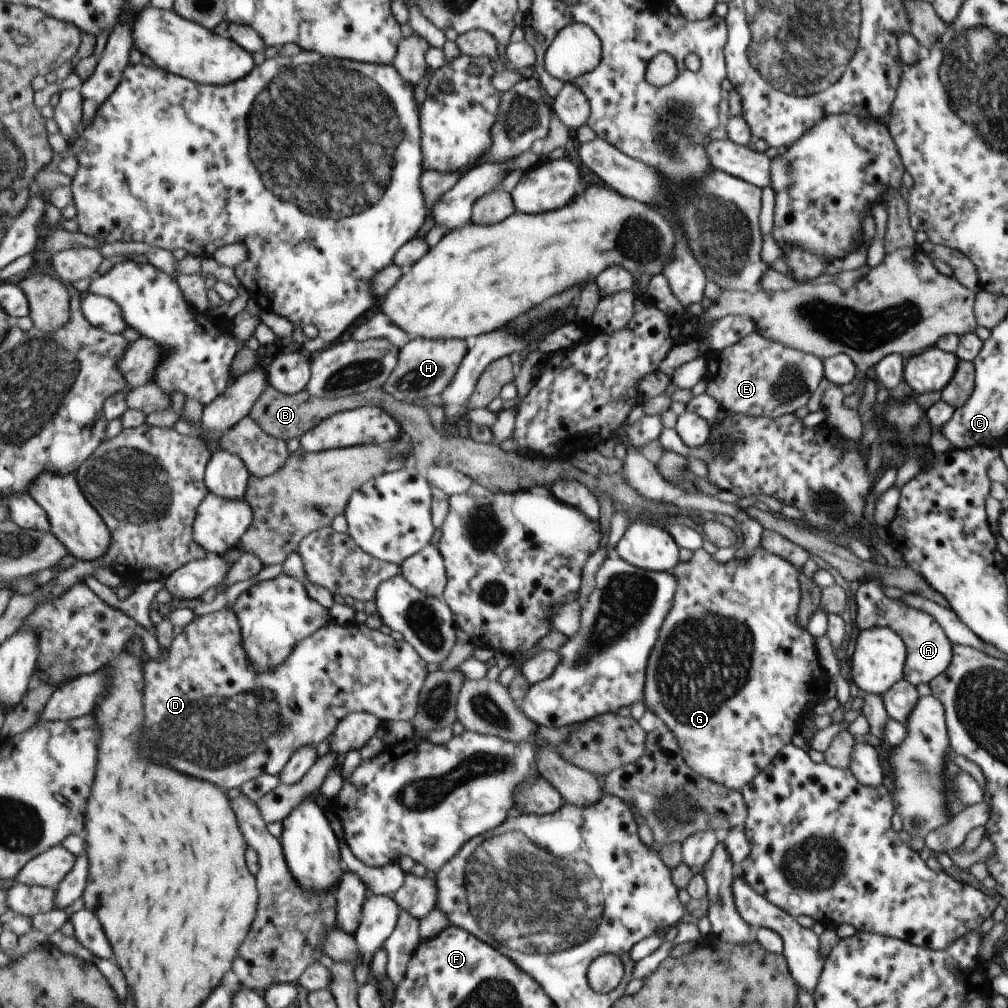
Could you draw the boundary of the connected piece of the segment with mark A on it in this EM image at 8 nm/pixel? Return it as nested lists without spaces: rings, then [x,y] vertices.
[[[863,580],[855,594],[855,622],[857,628],[871,629],[891,627],[904,641],[907,648],[907,661],[904,665],[904,679],[914,687],[928,684],[948,668],[952,660],[952,644],[941,627],[924,612],[905,606],[899,599],[885,596],[883,584],[878,580]]]

